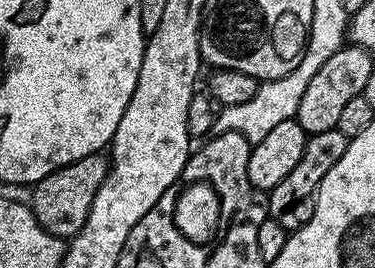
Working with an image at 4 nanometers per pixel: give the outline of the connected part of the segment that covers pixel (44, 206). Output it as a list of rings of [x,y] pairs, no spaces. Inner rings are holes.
[[[105,153],[89,154],[34,183],[28,205],[33,210],[36,220],[52,236],[69,240],[84,228],[84,220],[88,220],[88,212],[92,208],[92,200],[96,200],[96,192],[100,192],[100,184],[110,171],[110,159]]]

